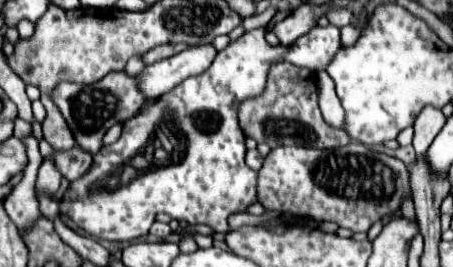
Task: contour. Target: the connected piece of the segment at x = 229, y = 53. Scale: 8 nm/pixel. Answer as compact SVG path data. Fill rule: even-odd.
M255 29L255 31L249 31L249 33L245 33L245 35L243 35L243 37L239 37L239 39L237 39L237 41L231 41L231 43L229 43L229 45L227 45L227 47L225 47L225 49L223 49L223 51L221 51L221 53L217 53L217 57L215 57L215 61L213 61L213 65L211 65L211 67L209 67L209 69L207 69L207 71L205 71L205 73L201 73L201 75L197 75L197 77L189 77L189 79L185 79L185 81L183 81L183 83L181 83L181 85L177 85L177 89L173 89L173 91L169 91L169 93L165 93L165 95L163 95L163 97L159 97L159 99L157 99L157 101L155 101L155 103L153 103L153 105L147 105L147 107L143 107L143 109L141 109L141 113L137 113L137 115L135 115L135 117L131 117L131 119L127 119L127 121L125 121L125 123L123 123L123 133L121 133L121 137L119 137L119 139L117 139L117 141L115 141L115 143L111 143L111 145L105 145L105 147L101 147L101 151L99 151L99 153L97 153L97 155L95 155L95 161L93 161L93 167L91 167L91 169L89 169L89 173L87 173L87 175L85 175L85 177L81 177L81 181L73 181L73 183L71 183L71 187L69 187L69 189L67 189L67 193L65 193L65 197L63 197L63 199L61 199L61 213L63 213L63 215L69 215L69 217L71 217L71 219L73 219L73 221L75 221L75 223L77 223L77 227L81 227L81 229L85 229L85 231L87 231L87 233L89 233L89 235L97 235L97 237L101 237L101 239L109 239L109 241L131 241L131 239L137 239L137 237L141 237L141 235L147 235L147 231L149 231L149 227L151 227L151 225L153 225L153 221L155 221L155 215L157 215L157 213L167 213L167 215L169 215L169 217L171 217L171 219L177 219L177 221L187 221L187 223L191 223L191 225L207 225L207 227L211 227L211 229L213 229L213 231L219 231L219 233L225 233L225 231L227 231L227 227L229 227L229 225L227 225L227 219L229 219L229 215L231 215L231 213L237 213L237 211L247 211L247 207L249 207L249 205L251 205L251 203L255 203L255 201L257 201L257 171L253 171L253 169L251 169L251 167L247 167L247 163L245 163L245 135L243 135L243 131L241 131L241 127L239 127L239 119L237 119L237 111L239 111L239 105L241 105L241 103L243 103L243 101L245 101L245 99L255 99L255 97L261 97L261 93L265 93L265 87L267 87L267 73L269 73L269 67L271 67L271 65L273 65L273 63L277 63L277 61L281 61L281 59L283 59L283 55L285 55L285 53L289 53L289 47L279 47L279 49L277 49L277 47L271 47L271 45L269 45L269 43L267 43L267 41L265 41L265 33L263 33L263 29ZM179 133L181 133L181 143L185 143L185 149L179 149L179 151L175 151L175 149L177 149L177 147L179 147Z

